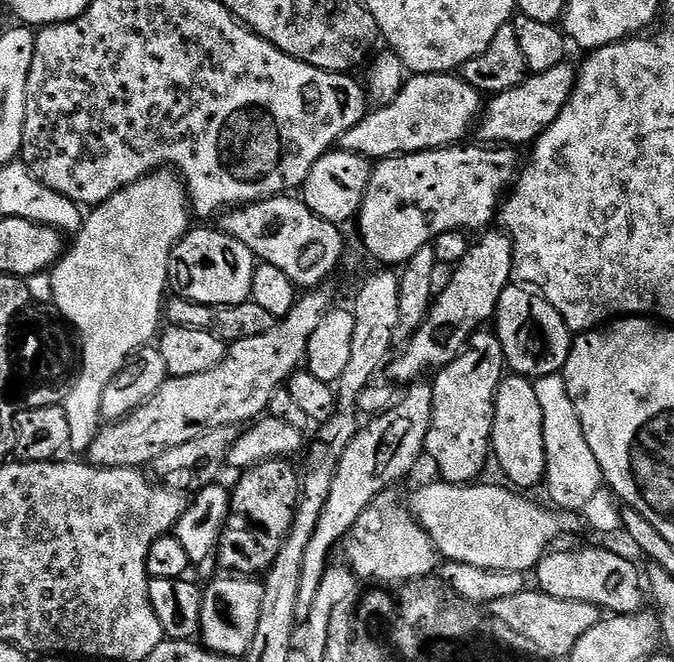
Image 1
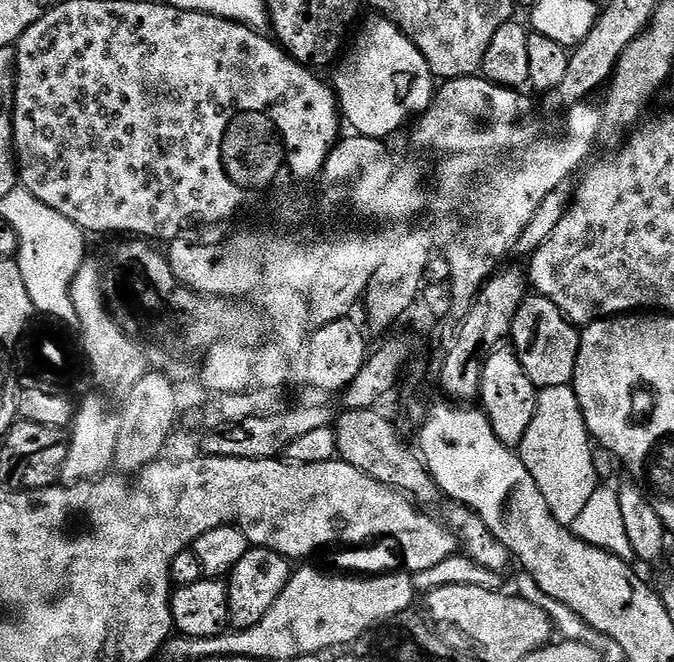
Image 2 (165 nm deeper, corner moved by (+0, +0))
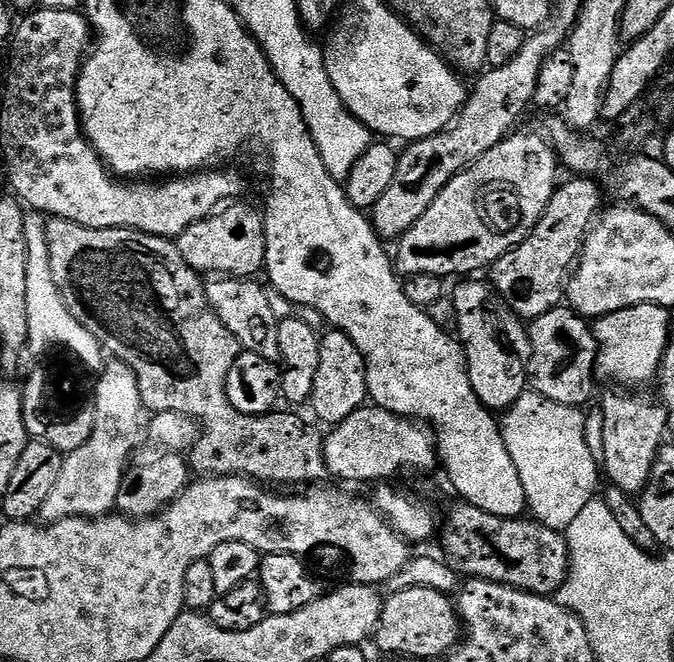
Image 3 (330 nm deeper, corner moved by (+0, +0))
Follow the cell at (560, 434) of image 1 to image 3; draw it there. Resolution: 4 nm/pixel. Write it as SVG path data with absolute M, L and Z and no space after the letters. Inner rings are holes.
M526 390L500 420L503 440L518 469L531 515L556 531L567 531L597 493L600 466L586 445L584 418L585 413L575 405L552 402Z

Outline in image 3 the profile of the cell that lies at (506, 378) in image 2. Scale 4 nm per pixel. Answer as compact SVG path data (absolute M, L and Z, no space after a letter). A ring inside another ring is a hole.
M468 278L460 282L453 292L451 289L450 298L456 311L455 331L464 345L474 394L478 394L489 410L511 408L530 384L528 363L532 360L532 347L525 321L508 307L491 283L484 281L483 284L480 278Z

